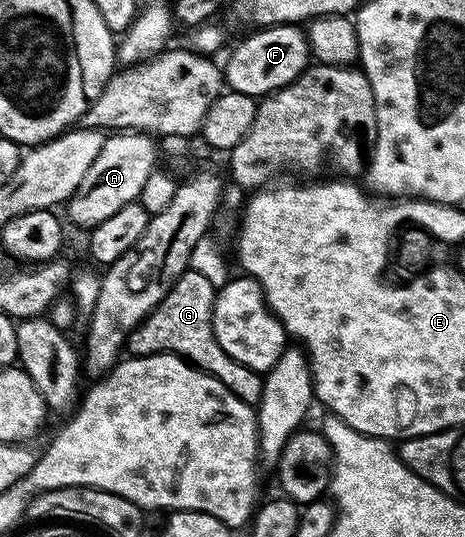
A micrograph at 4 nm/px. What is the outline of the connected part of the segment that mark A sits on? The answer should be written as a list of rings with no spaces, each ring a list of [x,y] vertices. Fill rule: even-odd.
[[[124,130],[122,133],[111,133],[104,138],[101,145],[101,153],[97,153],[97,161],[89,165],[89,173],[85,173],[85,178],[81,180],[81,185],[71,195],[65,204],[67,210],[66,218],[76,223],[79,227],[90,229],[97,226],[105,217],[113,217],[117,209],[125,209],[125,205],[138,200],[141,189],[145,189],[145,180],[149,178],[149,173],[157,169],[155,158],[159,151],[155,148],[156,141],[150,134],[140,133],[138,131]]]

